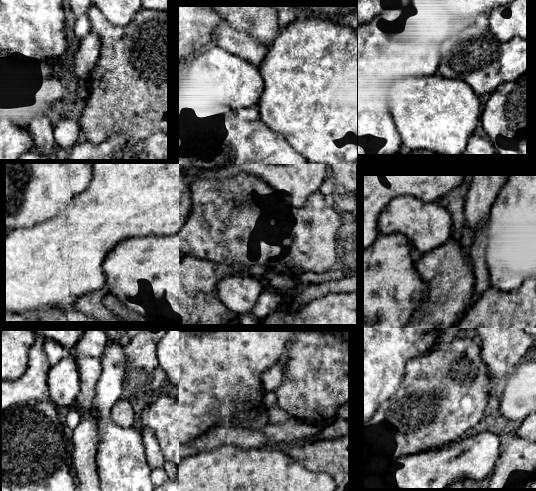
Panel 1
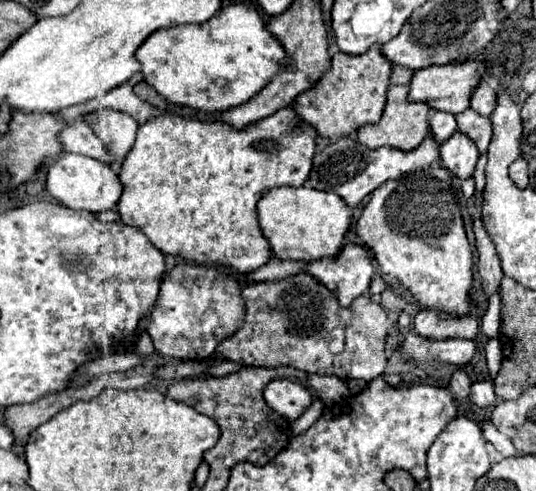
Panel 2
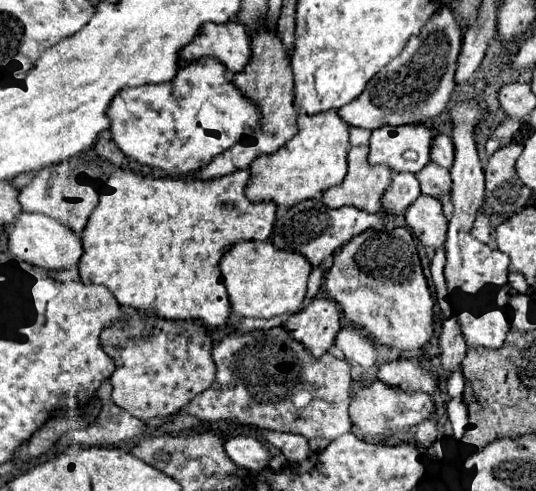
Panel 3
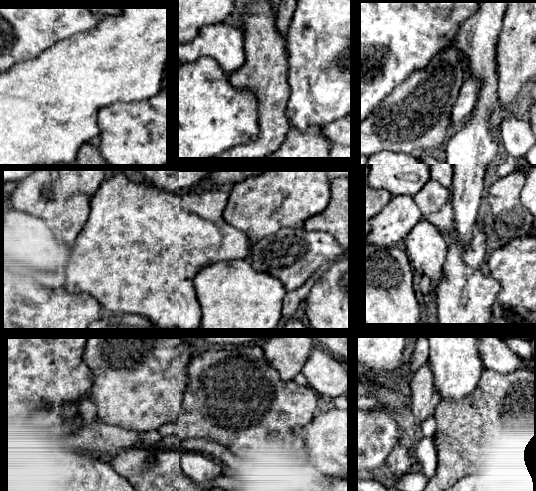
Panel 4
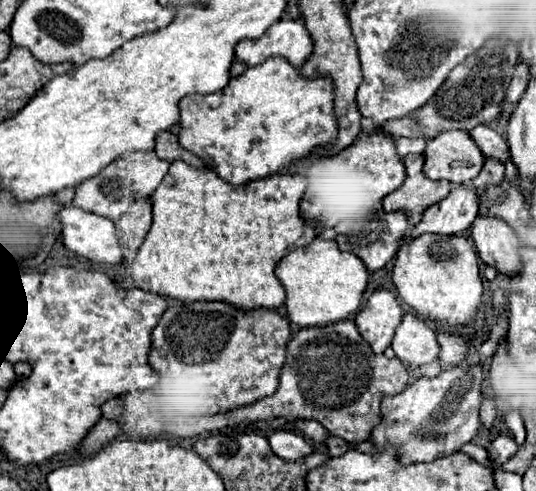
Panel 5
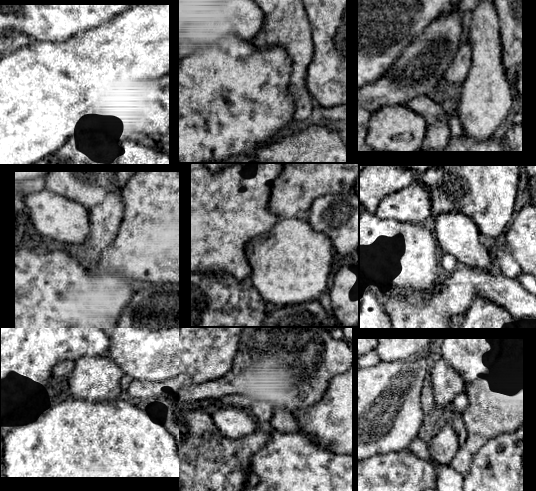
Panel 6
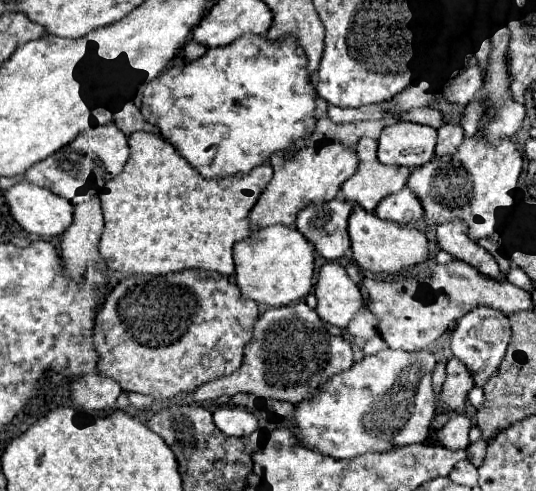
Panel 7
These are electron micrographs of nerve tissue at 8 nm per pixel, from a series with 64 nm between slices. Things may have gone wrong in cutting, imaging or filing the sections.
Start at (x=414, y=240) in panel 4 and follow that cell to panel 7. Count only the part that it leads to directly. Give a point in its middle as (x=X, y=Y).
(x=453, y=238)

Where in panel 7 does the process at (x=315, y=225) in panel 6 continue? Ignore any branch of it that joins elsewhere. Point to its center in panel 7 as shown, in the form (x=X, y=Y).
(x=325, y=227)

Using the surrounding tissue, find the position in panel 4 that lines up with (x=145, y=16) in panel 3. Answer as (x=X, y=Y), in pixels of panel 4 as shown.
(x=139, y=29)

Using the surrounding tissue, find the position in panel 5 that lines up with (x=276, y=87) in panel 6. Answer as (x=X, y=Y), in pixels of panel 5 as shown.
(x=325, y=108)

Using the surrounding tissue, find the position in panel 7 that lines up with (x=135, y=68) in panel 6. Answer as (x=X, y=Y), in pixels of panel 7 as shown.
(x=145, y=63)

